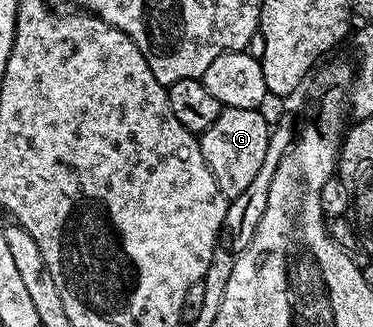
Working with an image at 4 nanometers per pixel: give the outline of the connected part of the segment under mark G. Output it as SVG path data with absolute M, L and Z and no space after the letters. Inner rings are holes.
M224 107L210 129L199 132L200 152L214 177L218 189L229 201L238 198L258 177L262 161L266 157L266 145L270 134L270 123L260 116L256 109Z

